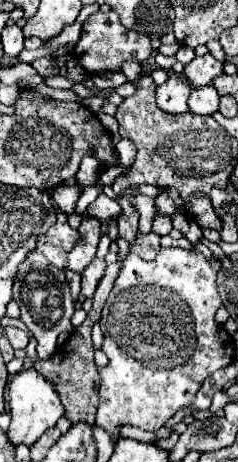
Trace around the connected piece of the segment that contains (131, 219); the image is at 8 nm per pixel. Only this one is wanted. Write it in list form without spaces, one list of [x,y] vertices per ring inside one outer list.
[[[131,190],[125,192],[125,196],[119,198],[119,204],[123,206],[123,214],[117,218],[119,220],[119,236],[125,238],[129,244],[135,244],[137,240],[137,222],[139,222],[139,214],[131,204]]]

